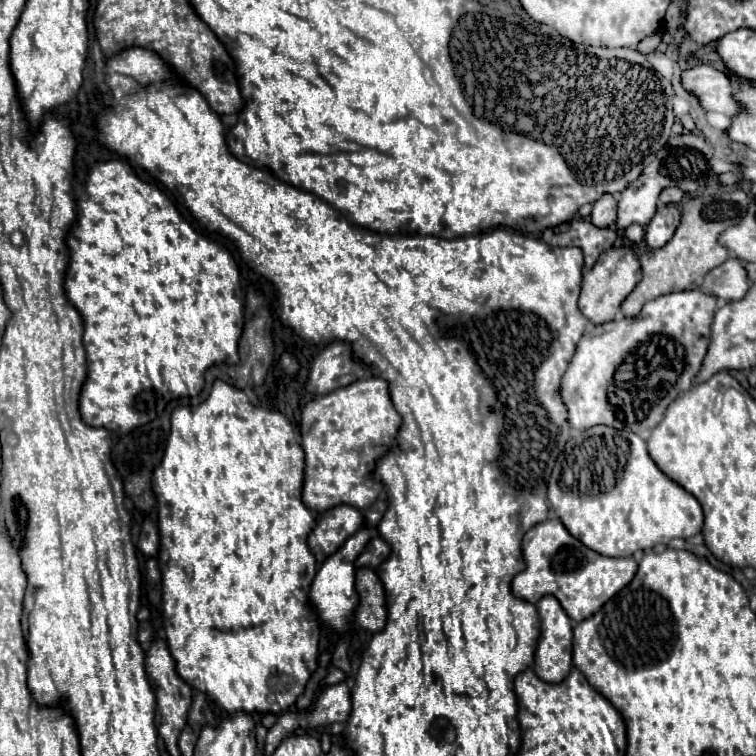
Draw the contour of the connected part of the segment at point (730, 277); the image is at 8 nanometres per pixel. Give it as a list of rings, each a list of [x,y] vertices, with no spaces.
[[[730,257],[726,263],[718,265],[710,273],[706,273],[702,289],[710,293],[716,299],[722,299],[726,303],[738,301],[746,295],[750,287],[750,281],[746,277],[746,271],[742,263],[736,257]]]

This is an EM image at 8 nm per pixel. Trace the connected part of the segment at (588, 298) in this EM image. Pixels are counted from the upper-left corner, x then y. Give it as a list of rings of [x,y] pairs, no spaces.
[[[612,247],[606,253],[602,253],[598,263],[588,273],[584,273],[578,309],[594,325],[612,321],[616,317],[622,301],[630,295],[630,291],[636,287],[636,283],[640,279],[642,279],[642,269],[640,269],[640,263],[636,259],[632,247],[620,247],[620,249]]]

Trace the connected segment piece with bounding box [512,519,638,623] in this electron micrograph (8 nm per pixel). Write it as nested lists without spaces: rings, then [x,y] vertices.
[[[548,519],[534,525],[524,535],[522,551],[526,559],[526,569],[514,577],[512,593],[530,603],[538,603],[544,595],[554,595],[568,617],[576,623],[592,617],[610,597],[614,597],[622,587],[632,581],[638,569],[632,557],[604,557],[588,549],[584,543],[572,537],[558,519]]]

